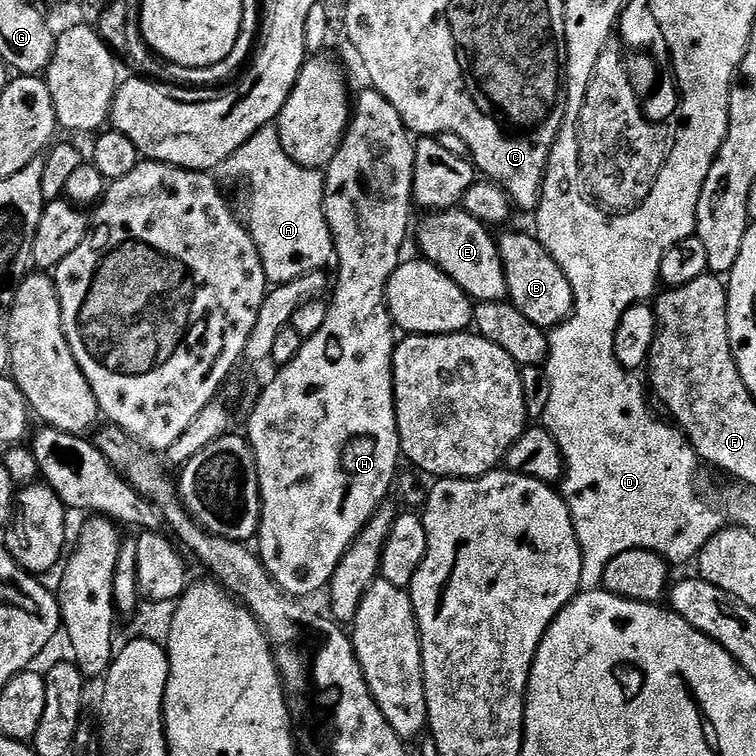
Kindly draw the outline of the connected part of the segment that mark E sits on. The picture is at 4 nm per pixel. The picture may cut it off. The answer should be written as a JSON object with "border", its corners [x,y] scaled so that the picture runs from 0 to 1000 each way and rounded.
{"border":[[[587,278],[581,283],[571,283],[566,292],[556,302],[554,337],[565,343],[566,348],[578,351],[626,398],[667,397],[672,390],[672,376],[667,372],[667,348],[661,344],[661,329],[657,319],[644,300],[628,291],[620,280],[612,278]]]}

